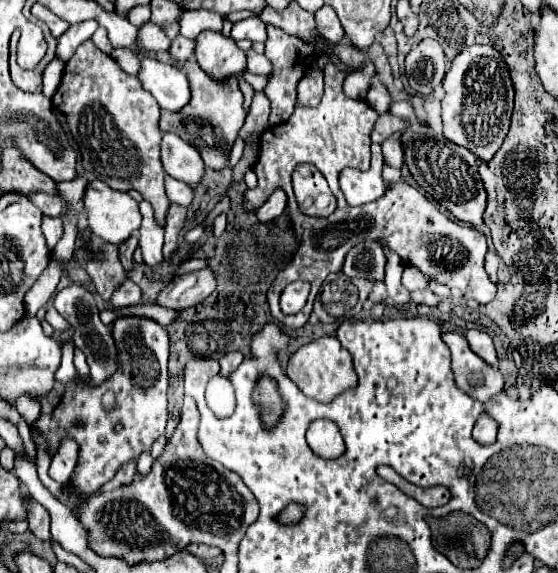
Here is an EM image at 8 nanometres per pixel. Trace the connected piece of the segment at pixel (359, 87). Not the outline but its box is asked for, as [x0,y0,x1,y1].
[343,60,376,99]

